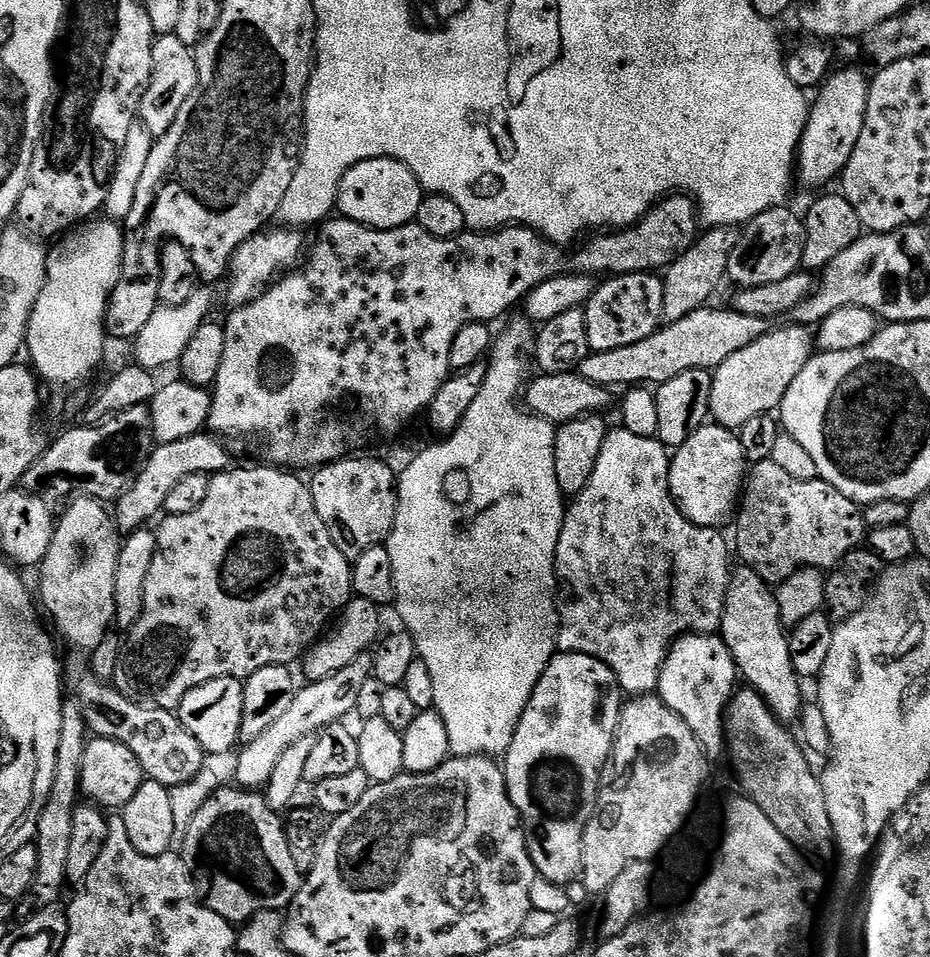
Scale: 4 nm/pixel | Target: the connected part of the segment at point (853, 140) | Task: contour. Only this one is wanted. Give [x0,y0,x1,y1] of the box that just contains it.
[795,66,869,188]

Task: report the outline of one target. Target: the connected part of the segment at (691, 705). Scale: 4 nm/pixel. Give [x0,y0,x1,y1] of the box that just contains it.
[655,634,738,757]

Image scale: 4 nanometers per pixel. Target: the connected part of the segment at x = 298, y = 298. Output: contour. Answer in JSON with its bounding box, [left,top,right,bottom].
[207,218,566,470]

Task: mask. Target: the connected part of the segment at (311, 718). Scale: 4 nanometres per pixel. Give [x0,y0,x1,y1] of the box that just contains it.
[236,655,374,790]

